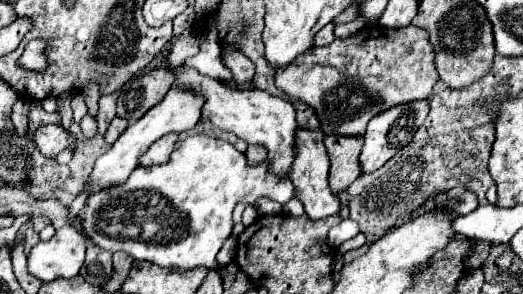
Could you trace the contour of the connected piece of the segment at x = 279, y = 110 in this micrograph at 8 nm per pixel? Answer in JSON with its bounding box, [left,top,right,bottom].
[173,66,297,178]

